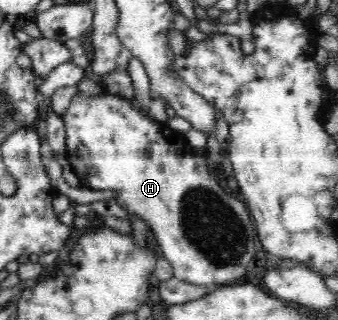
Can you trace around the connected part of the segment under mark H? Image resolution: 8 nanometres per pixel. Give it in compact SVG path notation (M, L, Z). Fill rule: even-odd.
M103 91L98 96L85 96L83 92L77 92L71 99L70 105L62 117L64 128L66 131L66 152L68 155L68 163L73 171L79 176L79 180L83 186L95 191L115 191L117 197L115 201L123 210L128 213L134 213L141 221L145 221L150 227L150 232L153 233L157 244L163 252L162 257L171 262L174 277L179 281L184 281L200 286L207 285L232 285L233 283L244 281L245 271L249 261L255 258L257 233L253 220L248 213L248 208L245 203L241 203L234 193L227 194L223 191L223 183L219 183L219 179L215 179L211 175L210 167L203 156L200 156L199 150L193 149L187 143L187 135L177 134L173 129L169 128L167 122L159 122L153 120L148 111L136 109L129 98L119 97Z

